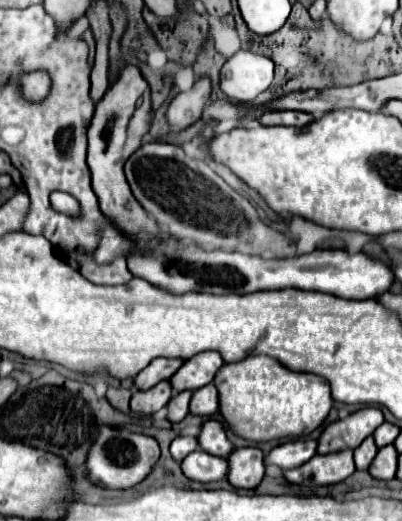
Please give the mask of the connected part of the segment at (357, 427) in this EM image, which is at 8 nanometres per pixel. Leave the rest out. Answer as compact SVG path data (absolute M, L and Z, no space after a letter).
M366 407L348 415L346 419L330 423L320 435L318 453L324 455L340 449L356 449L382 423L384 423L384 417L378 407Z

